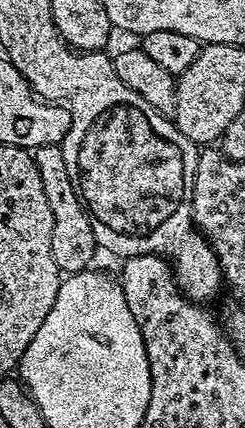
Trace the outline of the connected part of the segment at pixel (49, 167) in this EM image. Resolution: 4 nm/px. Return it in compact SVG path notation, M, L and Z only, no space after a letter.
M59 143L42 145L31 152L31 157L38 165L38 177L42 177L42 189L46 192L46 201L50 201L50 213L54 213L54 265L61 273L87 271L93 266L92 258L98 252L94 229L90 225L88 210L84 201L70 181L70 171L66 169L66 157L62 157Z

